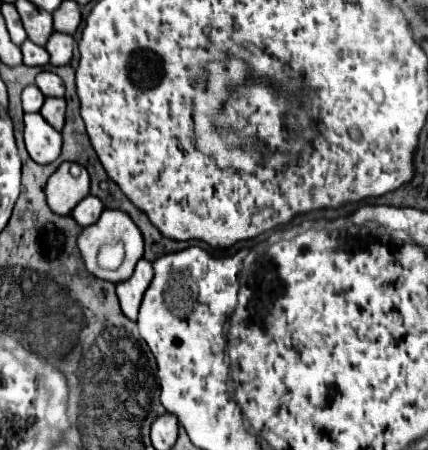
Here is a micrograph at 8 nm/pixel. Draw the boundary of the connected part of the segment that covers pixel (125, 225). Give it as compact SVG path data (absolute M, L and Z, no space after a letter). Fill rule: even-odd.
M102 211L100 219L82 229L80 237L78 237L78 249L82 253L82 259L84 259L84 267L88 273L92 273L94 277L102 279L102 281L110 281L110 283L120 283L120 281L126 281L132 277L134 273L134 265L138 263L138 259L142 259L142 253L144 253L144 239L142 239L142 233L138 231L138 227L132 223L132 219L126 215L126 213L120 213L120 211ZM104 243L122 243L124 249L126 249L126 257L124 257L124 263L118 271L108 271L108 269L102 269L96 265L96 253L98 253L98 247L104 245Z

